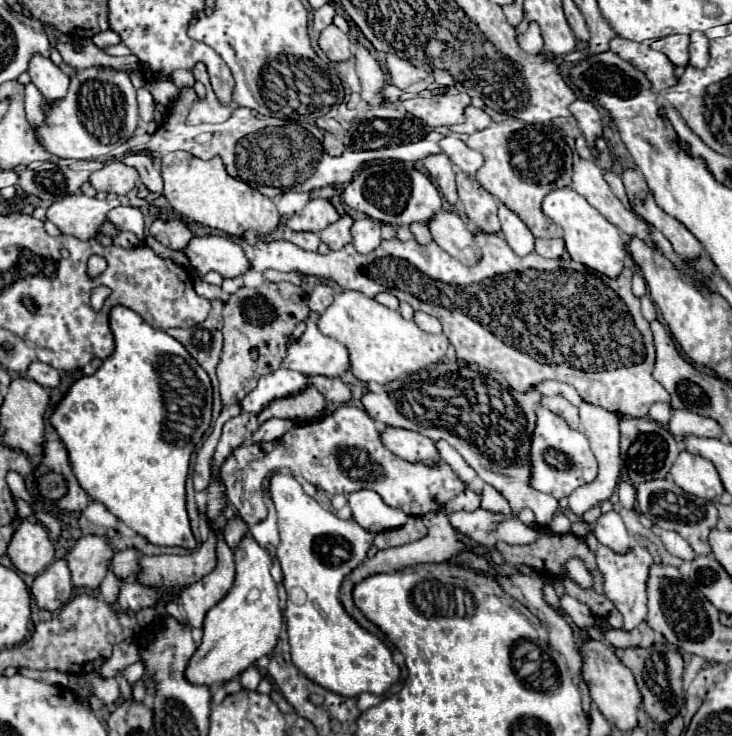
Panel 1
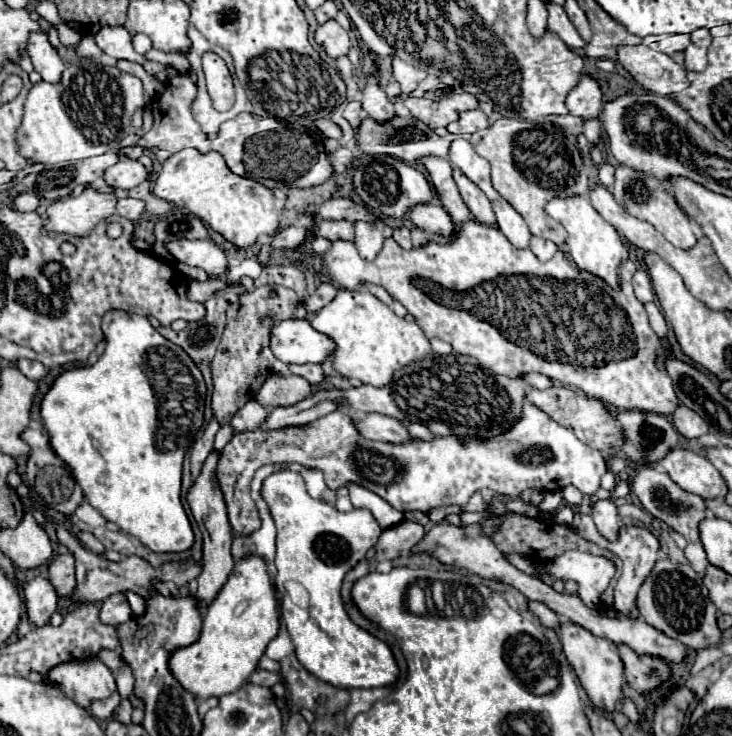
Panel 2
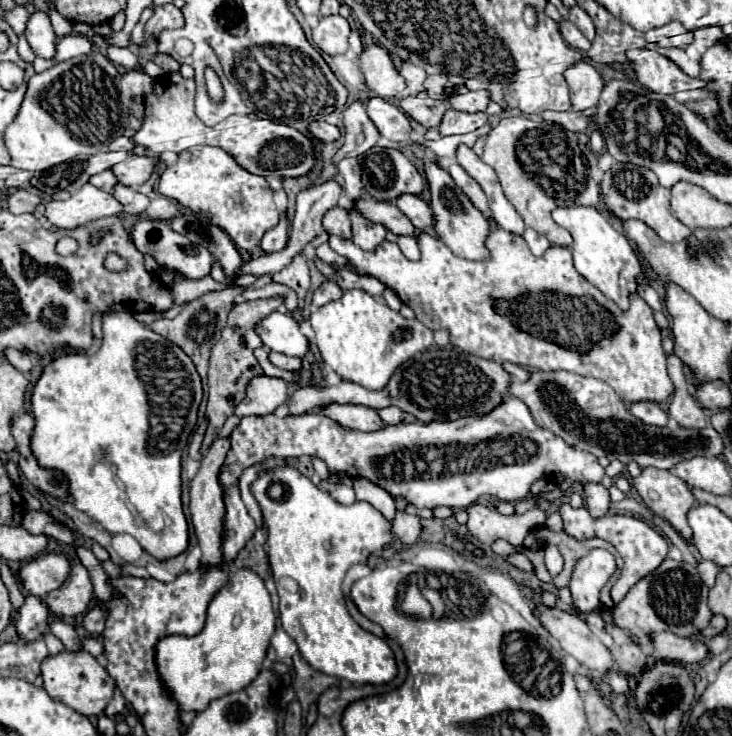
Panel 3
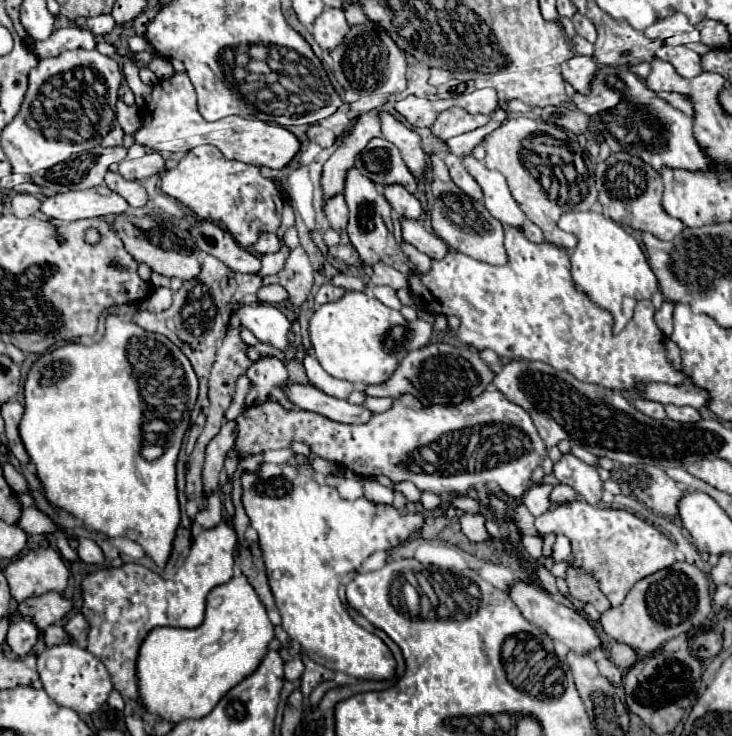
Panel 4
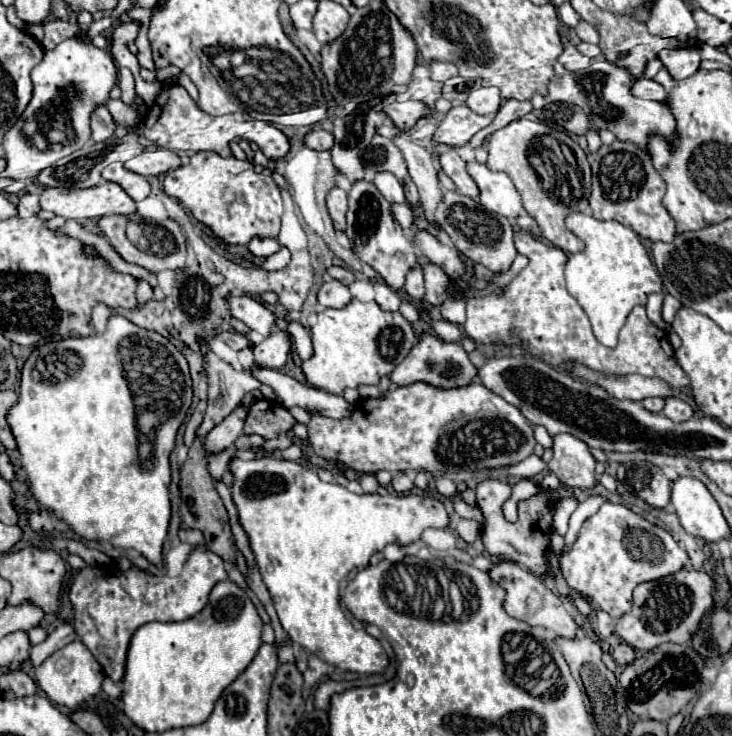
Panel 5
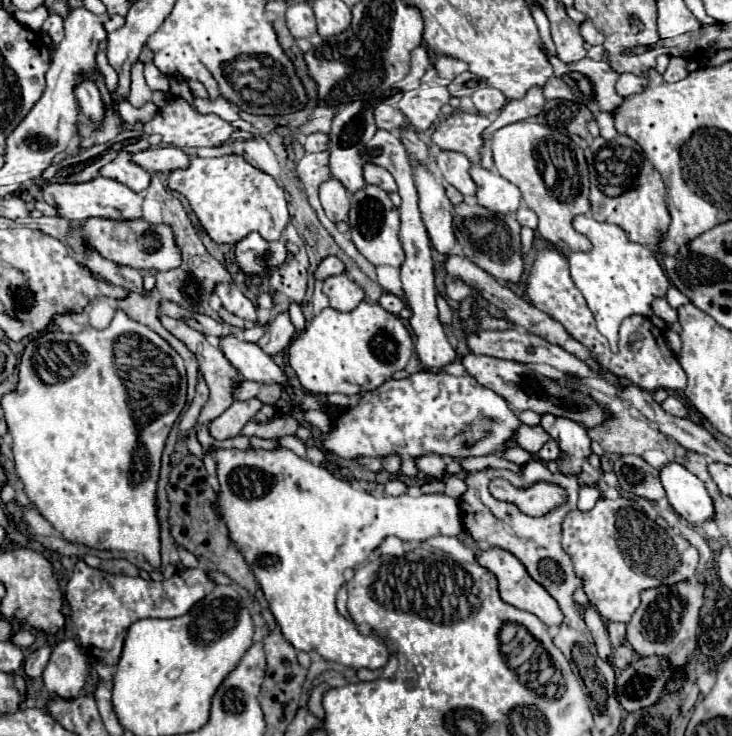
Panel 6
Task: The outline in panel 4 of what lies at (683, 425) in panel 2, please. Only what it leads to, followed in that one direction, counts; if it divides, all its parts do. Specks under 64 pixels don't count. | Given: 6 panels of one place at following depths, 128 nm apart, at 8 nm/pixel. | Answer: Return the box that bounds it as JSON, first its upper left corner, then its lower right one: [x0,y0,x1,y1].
[666,338,702,422]

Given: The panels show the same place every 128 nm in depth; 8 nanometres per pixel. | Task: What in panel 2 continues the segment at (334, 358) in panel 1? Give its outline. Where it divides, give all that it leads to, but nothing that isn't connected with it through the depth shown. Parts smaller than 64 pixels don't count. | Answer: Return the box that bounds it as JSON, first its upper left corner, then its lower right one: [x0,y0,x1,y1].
[272,320,336,364]

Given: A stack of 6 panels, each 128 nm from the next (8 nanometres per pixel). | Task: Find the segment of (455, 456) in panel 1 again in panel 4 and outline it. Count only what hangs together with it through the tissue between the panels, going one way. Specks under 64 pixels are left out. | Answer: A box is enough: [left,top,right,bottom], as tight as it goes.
[366,398,392,412]

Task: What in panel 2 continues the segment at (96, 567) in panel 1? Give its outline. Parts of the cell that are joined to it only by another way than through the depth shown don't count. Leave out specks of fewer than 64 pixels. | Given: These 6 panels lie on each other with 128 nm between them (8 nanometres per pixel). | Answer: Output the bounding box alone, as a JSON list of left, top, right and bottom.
[48,552,76,596]

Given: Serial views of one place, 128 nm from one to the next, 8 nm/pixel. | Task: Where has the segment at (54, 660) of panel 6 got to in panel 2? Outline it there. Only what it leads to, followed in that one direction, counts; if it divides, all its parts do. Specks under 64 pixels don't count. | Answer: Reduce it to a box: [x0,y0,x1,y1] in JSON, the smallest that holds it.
[48,658,116,708]

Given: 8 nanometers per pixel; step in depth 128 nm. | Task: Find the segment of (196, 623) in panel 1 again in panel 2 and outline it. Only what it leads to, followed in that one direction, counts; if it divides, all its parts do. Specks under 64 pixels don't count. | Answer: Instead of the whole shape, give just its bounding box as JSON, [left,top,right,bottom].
[188,454,234,608]

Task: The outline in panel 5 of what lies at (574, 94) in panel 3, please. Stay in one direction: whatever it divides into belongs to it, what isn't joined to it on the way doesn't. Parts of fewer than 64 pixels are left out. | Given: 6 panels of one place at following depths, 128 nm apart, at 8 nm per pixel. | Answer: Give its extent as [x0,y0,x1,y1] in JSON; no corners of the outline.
[560,38,592,72]

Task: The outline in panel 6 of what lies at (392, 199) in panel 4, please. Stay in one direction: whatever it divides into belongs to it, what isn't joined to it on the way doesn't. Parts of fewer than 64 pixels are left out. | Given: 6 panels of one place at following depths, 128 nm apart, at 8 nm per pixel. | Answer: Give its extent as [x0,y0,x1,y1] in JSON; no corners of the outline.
[364,164,398,194]

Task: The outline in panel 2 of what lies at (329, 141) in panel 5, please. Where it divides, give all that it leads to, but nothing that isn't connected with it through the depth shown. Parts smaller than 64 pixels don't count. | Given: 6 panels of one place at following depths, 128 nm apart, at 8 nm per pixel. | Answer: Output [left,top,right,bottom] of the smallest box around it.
[314,118,342,140]

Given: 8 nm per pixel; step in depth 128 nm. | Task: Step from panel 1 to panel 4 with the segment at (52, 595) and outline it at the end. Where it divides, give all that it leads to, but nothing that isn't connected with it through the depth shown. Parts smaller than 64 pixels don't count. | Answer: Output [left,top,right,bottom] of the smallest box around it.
[6,618,40,656]

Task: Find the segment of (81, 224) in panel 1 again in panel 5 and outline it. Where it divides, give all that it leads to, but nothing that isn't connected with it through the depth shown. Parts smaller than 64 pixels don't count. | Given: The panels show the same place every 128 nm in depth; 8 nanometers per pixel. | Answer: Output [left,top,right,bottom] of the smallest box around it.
[40,182,136,218]

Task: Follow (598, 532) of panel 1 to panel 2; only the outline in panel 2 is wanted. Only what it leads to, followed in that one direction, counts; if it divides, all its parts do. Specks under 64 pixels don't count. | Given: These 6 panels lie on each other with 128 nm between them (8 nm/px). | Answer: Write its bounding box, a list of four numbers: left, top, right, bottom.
[592,500,620,542]

